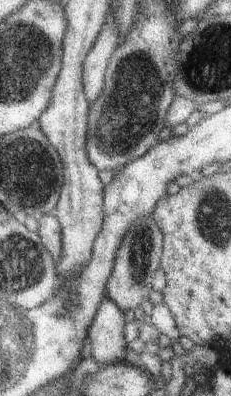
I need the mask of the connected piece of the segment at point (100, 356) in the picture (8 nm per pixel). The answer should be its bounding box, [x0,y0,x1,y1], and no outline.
[87,295,126,364]

